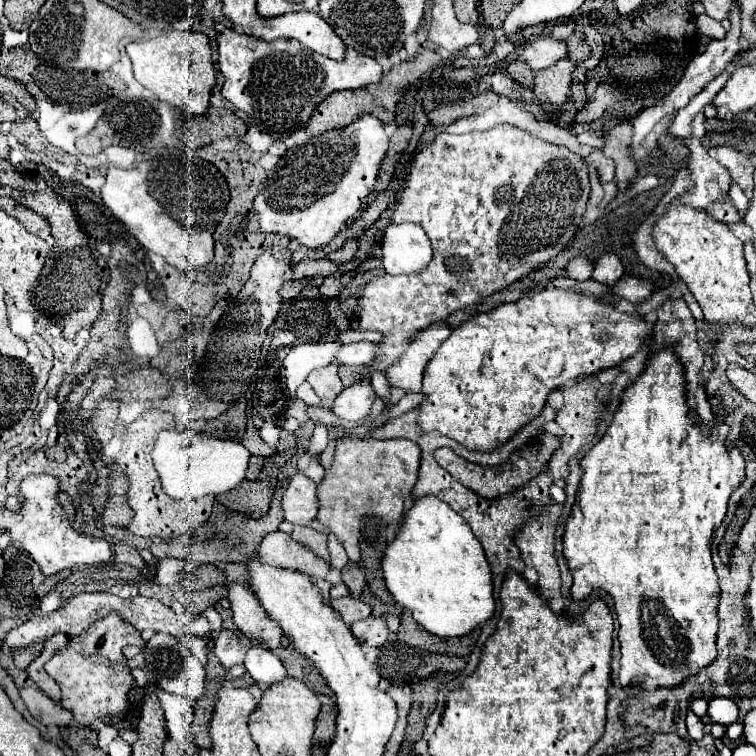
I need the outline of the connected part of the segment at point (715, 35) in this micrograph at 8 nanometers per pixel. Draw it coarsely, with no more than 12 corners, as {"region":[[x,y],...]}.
{"region":[[696,15],[698,33],[724,39],[726,29],[718,19]]}

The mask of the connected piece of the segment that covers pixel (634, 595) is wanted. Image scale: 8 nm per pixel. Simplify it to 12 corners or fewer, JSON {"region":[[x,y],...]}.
{"region":[[660,349],[580,459],[572,597],[620,683],[716,659],[710,539],[744,481]]}

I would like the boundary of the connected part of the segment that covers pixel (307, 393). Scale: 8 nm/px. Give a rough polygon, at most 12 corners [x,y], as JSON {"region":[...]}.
{"region":[[302,383],[296,396],[308,405],[322,405],[321,398],[307,383]]}

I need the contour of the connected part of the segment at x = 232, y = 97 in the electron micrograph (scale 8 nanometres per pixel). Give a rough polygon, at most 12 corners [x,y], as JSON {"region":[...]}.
{"region":[[216,25],[222,95],[262,131],[300,129],[332,91],[380,81],[320,57]]}

